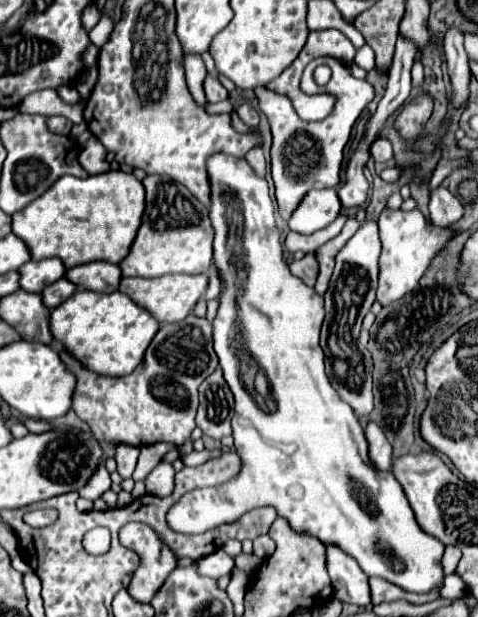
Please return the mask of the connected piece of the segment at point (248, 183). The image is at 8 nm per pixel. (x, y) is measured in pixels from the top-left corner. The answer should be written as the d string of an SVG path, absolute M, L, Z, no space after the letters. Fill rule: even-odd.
M222 152L208 158L206 170L210 180L210 220L216 232L214 266L220 280L226 284L222 288L218 316L214 320L214 350L220 358L224 380L236 398L232 430L242 468L238 476L224 484L184 494L168 510L168 526L180 534L202 534L220 524L234 522L254 508L272 506L278 516L288 520L294 532L318 538L326 546L334 544L348 556L356 558L366 576L380 576L408 592L430 592L444 580L440 564L444 546L418 526L394 474L382 472L370 462L368 442L354 410L340 400L326 376L324 350L318 344L324 320L324 298L318 296L314 288L308 288L300 278L292 276L284 262L280 234L274 222L274 206L268 196L268 182L252 170L246 158ZM362 488L366 490L366 496L372 496L372 504L376 504L376 520L356 504ZM390 554L400 560L402 570L394 570Z

